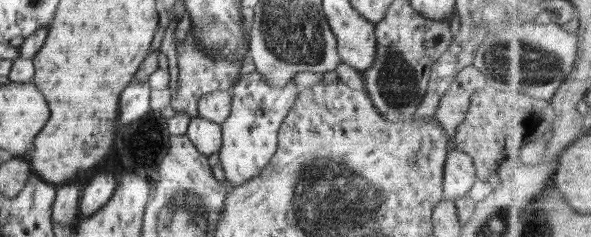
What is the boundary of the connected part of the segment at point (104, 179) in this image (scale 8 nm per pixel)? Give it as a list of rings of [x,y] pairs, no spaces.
[[[109,173],[97,174],[85,185],[79,199],[79,215],[82,218],[97,213],[111,199],[118,185],[118,179]]]

